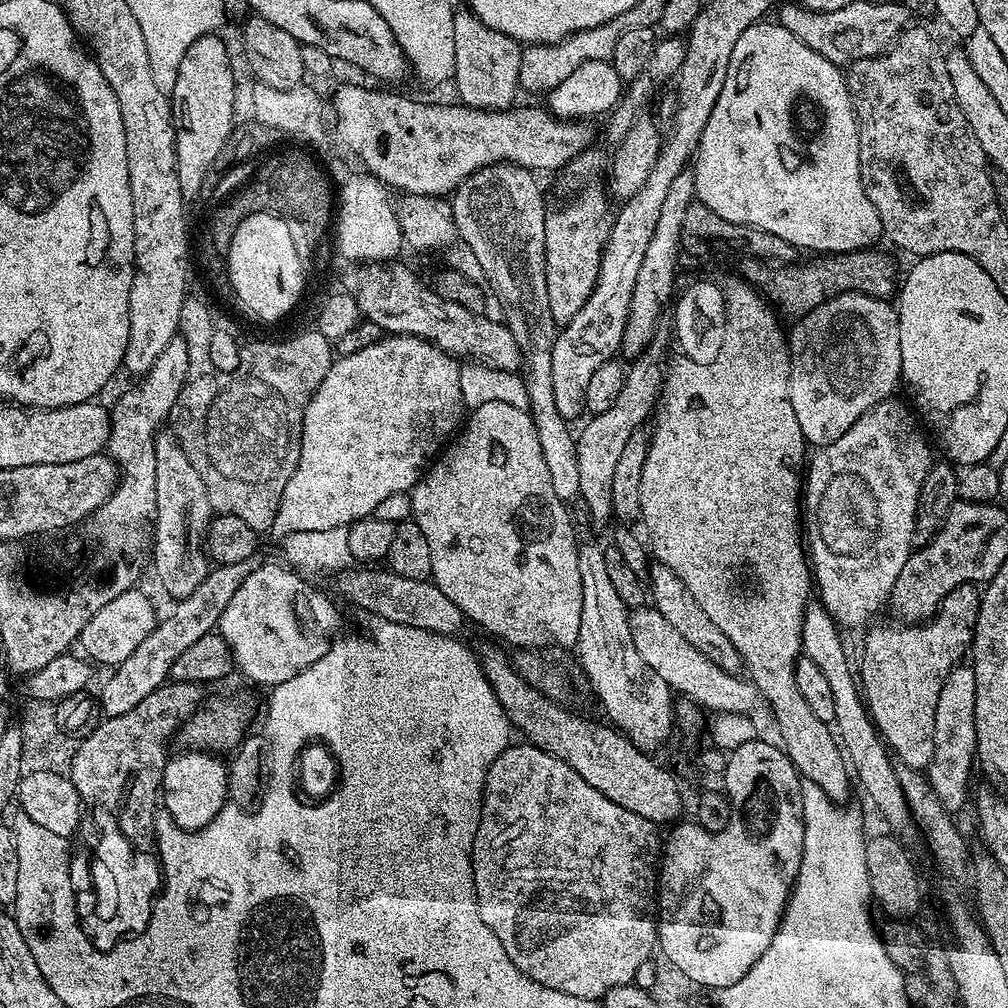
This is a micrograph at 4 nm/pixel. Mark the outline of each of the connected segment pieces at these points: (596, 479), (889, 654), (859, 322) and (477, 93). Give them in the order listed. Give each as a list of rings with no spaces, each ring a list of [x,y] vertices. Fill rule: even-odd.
[[[659,342],[649,344],[647,352],[635,357],[627,365],[622,391],[610,406],[610,410],[595,413],[591,417],[592,421],[576,436],[579,497],[586,500],[593,525],[599,526],[599,524],[613,519],[611,490],[613,489],[614,469],[616,469],[618,458],[621,457],[622,450],[630,436],[645,427],[644,419],[650,414],[652,416],[657,407],[664,387],[665,369],[662,365],[665,360],[663,346]]]
[[[963,584],[946,594],[930,620],[904,626],[908,628],[880,624],[867,629],[860,668],[858,664],[862,699],[881,740],[905,768],[927,769],[934,758],[934,710],[938,710],[938,694],[942,694],[950,670],[961,663],[969,651],[981,595],[977,585]]]
[[[843,292],[834,298],[830,298],[826,302],[822,302],[814,310],[810,310],[810,314],[806,314],[802,319],[795,321],[793,332],[790,332],[788,341],[788,353],[790,354],[790,378],[788,379],[788,397],[790,398],[790,406],[794,406],[794,418],[798,418],[798,426],[802,426],[802,434],[805,441],[812,446],[823,446],[834,442],[838,438],[842,438],[842,434],[846,434],[846,430],[850,430],[850,426],[854,426],[854,422],[858,422],[858,418],[862,418],[862,414],[866,414],[866,410],[870,410],[878,402],[889,399],[893,395],[892,392],[901,383],[900,367],[902,366],[902,350],[900,349],[900,339],[898,338],[898,330],[900,329],[900,317],[897,309],[888,305],[887,299],[878,296],[867,296],[861,292]]]
[[[471,10],[453,11],[454,18],[454,85],[459,103],[469,108],[485,108],[498,112],[517,103],[516,92],[520,88],[519,40],[510,38],[490,26],[486,26]]]

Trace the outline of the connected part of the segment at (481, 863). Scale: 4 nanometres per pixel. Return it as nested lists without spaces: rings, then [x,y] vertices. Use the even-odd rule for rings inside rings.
[[[527,742],[519,743],[520,744],[513,743],[509,746],[490,766],[490,770],[486,774],[484,798],[480,805],[480,821],[478,822],[476,837],[472,843],[472,877],[474,878],[474,886],[476,887],[478,910],[482,914],[482,922],[486,922],[486,926],[490,926],[490,930],[494,930],[498,942],[502,942],[502,950],[506,950],[506,954],[510,954],[510,962],[514,962],[514,966],[518,966],[518,970],[522,970],[522,974],[526,974],[534,982],[538,982],[550,990],[558,990],[562,994],[574,994],[574,998],[586,998],[587,1000],[600,1002],[603,1001],[605,994],[614,987],[622,987],[623,984],[633,983],[638,974],[638,966],[642,966],[642,962],[646,962],[653,955],[652,948],[654,952],[654,949],[657,947],[658,920],[656,913],[658,910],[658,865],[662,860],[662,836],[656,833],[659,831],[658,826],[654,822],[642,818],[642,814],[634,814],[630,810],[618,806],[618,802],[610,802],[610,798],[606,798],[606,794],[594,790],[594,786],[590,786],[590,782],[586,782],[578,774],[574,774],[574,770],[570,770],[570,766],[566,766],[566,762],[562,762],[558,758],[546,754],[541,748],[535,748],[533,744]]]

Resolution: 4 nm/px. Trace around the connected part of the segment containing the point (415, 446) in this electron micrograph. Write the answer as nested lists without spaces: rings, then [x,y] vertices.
[[[385,335],[383,340],[374,342],[374,346],[366,346],[366,350],[358,350],[355,354],[346,354],[333,359],[326,378],[316,388],[312,400],[305,408],[304,421],[301,428],[301,456],[290,478],[285,492],[282,494],[281,504],[278,506],[277,517],[274,518],[271,535],[283,538],[295,532],[306,530],[334,530],[335,528],[348,528],[358,520],[375,513],[378,502],[390,498],[390,494],[411,493],[412,488],[432,461],[439,457],[442,449],[453,439],[454,433],[461,427],[466,416],[464,399],[462,398],[462,382],[460,381],[461,365],[438,346],[429,340],[417,336]]]

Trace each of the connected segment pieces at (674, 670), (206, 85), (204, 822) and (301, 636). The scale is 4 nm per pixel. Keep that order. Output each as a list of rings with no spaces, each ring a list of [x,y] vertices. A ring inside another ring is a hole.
[[[645,606],[631,609],[628,621],[630,638],[634,638],[634,647],[638,649],[642,662],[646,662],[650,670],[655,670],[672,687],[673,693],[691,700],[701,709],[709,708],[721,714],[748,714],[753,711],[751,708],[755,706],[756,700],[758,704],[758,693],[751,680],[735,672],[718,670],[718,666],[714,666],[710,658],[698,654],[698,650],[694,650],[694,646],[690,646],[690,642],[686,642],[686,638],[682,638],[682,634],[678,634],[678,630],[674,630],[674,626],[670,626],[670,622],[666,622],[666,618],[662,618],[656,608]]]
[[[213,34],[198,38],[182,66],[178,66],[178,82],[170,94],[172,122],[176,125],[176,169],[178,182],[185,198],[196,196],[204,188],[204,179],[213,164],[234,125],[236,117],[236,76],[232,73],[232,60],[228,57],[228,48]]]
[[[188,750],[181,756],[173,755],[164,767],[164,783],[162,785],[162,804],[172,821],[186,832],[196,832],[205,828],[224,808],[228,800],[228,765],[219,755],[208,750]]]
[[[265,562],[260,570],[246,578],[235,591],[234,598],[227,603],[218,625],[220,636],[228,643],[238,672],[256,684],[268,684],[267,686],[286,682],[318,662],[318,658],[326,654],[334,637],[341,631],[339,610],[318,589],[311,588],[300,577],[303,575],[299,571],[280,564]]]

